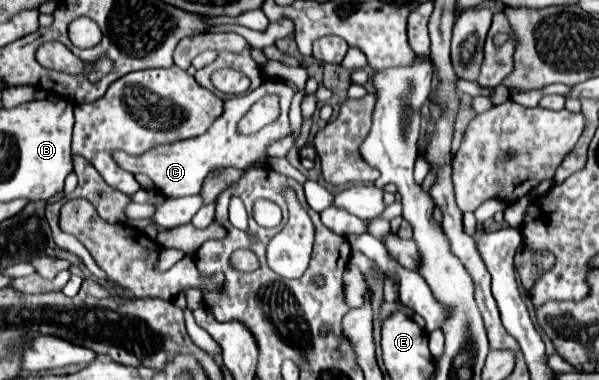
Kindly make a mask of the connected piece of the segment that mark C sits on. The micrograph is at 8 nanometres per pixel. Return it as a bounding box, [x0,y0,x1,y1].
[112,79,296,197]

